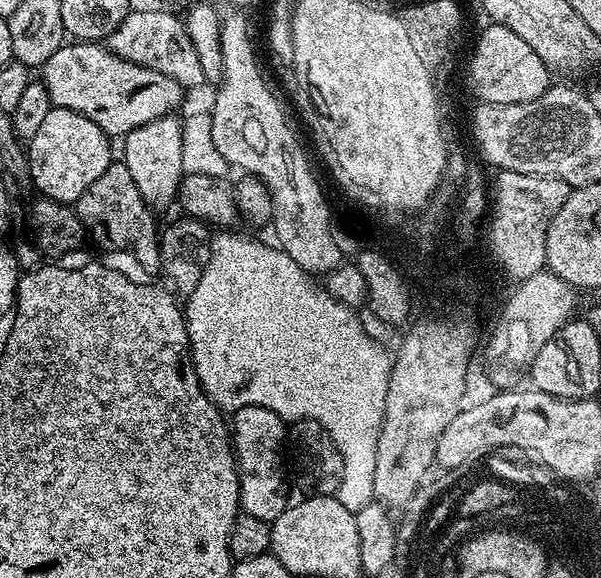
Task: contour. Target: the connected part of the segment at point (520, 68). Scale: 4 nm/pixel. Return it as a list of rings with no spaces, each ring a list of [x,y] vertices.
[[[491,22],[488,25],[488,28],[476,38],[475,49],[467,60],[467,80],[471,83],[472,94],[476,96],[474,99],[485,104],[516,104],[533,102],[533,98],[539,98],[541,94],[545,94],[545,90],[552,87],[552,73],[545,66],[545,62],[537,58],[533,46],[529,46],[525,38],[513,34],[513,30],[509,30],[503,24]]]

